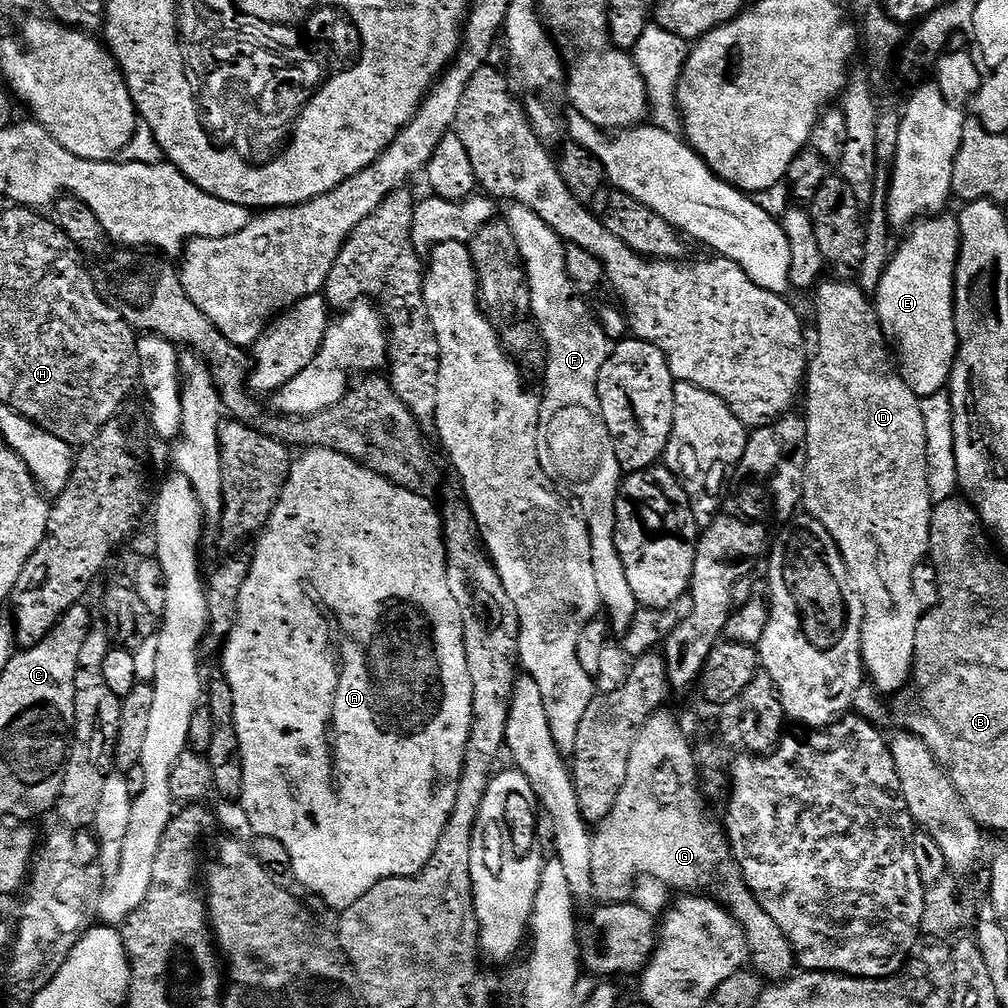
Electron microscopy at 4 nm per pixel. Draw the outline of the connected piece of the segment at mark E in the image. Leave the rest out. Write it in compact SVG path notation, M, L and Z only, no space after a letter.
M940 214L935 218L925 218L917 220L911 225L908 237L899 244L891 253L888 264L884 268L882 274L882 282L878 286L878 290L874 293L874 307L876 316L880 319L880 328L884 331L884 336L888 340L889 345L894 349L894 360L898 365L900 376L906 382L906 386L910 386L910 390L915 396L927 397L945 391L951 378L952 367L956 358L956 319L954 318L954 302L956 301L956 263L958 262L958 254L960 253L960 222L955 215Z

